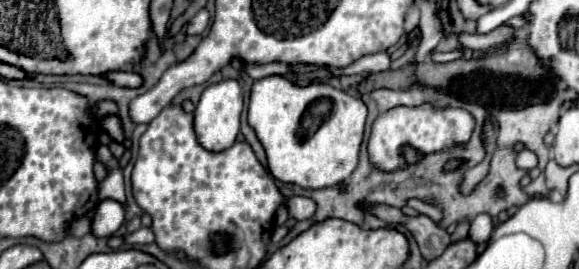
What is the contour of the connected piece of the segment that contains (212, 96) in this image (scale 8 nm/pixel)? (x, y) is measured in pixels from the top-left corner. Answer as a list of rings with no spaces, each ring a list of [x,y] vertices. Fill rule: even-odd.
[[[222,79],[222,81],[206,87],[196,105],[196,111],[194,111],[194,129],[196,129],[200,145],[204,145],[206,149],[212,149],[212,151],[228,149],[228,145],[232,145],[236,141],[236,135],[240,131],[242,105],[244,105],[242,89],[236,79]]]

